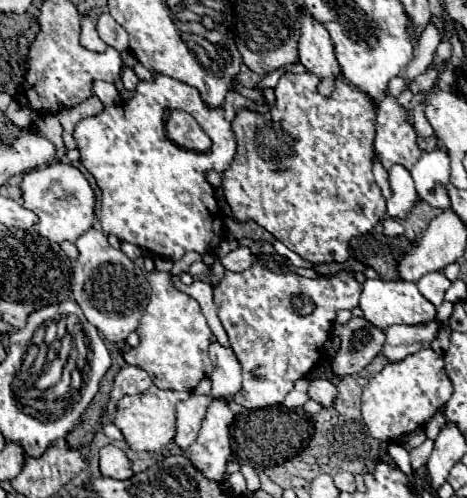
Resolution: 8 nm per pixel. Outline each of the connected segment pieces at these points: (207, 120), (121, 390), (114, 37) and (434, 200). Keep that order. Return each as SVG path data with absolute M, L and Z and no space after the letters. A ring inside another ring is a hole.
M157 76L157 78L149 80L149 82L139 82L133 98L129 98L129 100L125 100L125 102L121 102L121 104L115 104L115 106L107 106L101 114L97 114L97 116L93 116L93 118L83 118L83 120L77 124L73 136L75 136L75 142L77 142L77 150L81 152L81 164L93 174L93 178L95 178L99 190L101 190L101 218L99 218L99 220L101 220L101 226L103 226L103 232L105 232L105 234L115 234L115 236L117 236L119 240L123 240L123 242L131 242L131 244L139 246L141 250L147 250L147 252L157 254L157 256L165 256L165 258L169 258L169 260L181 260L187 252L211 254L213 250L217 250L217 246L221 244L221 240L223 240L223 236L225 236L225 228L223 228L223 220L221 220L221 216L219 216L220 210L217 201L213 198L213 188L211 188L211 184L205 180L205 172L207 172L207 170L223 172L223 170L229 168L229 164L231 164L233 158L235 158L235 134L233 134L233 130L231 130L231 124L223 118L223 108L219 108L219 106L217 106L217 108L211 108L211 106L201 98L199 90L187 86L185 82L179 82L179 80L169 78L169 76ZM175 108L189 112L189 114L199 122L203 130L207 132L207 135L212 141L209 152L185 150L185 148L173 144L173 142L167 138L167 134L165 134L165 114L167 114L167 110L175 110Z
M123 366L119 370L119 374L115 376L115 384L113 384L113 390L111 390L111 400L107 404L107 410L113 410L115 402L125 396L125 394L137 394L141 390L147 390L151 386L151 376L139 368L139 366Z
M109 12L99 14L99 18L97 18L97 32L99 32L99 38L105 44L113 46L115 50L123 52L123 50L129 48L129 38L127 38L125 28L121 24L117 24Z
M435 150L429 154L423 154L413 170L411 176L415 180L415 190L423 202L427 202L431 208L443 208L449 210L451 202L447 196L447 184L449 184L449 154L447 150Z

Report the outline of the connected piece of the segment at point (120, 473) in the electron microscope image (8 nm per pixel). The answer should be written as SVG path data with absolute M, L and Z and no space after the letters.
M103 446L101 448L101 474L105 478L115 480L127 480L133 476L131 472L131 460L115 446Z

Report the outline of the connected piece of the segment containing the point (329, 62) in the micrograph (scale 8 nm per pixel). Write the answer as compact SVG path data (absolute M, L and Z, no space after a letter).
M301 10L301 38L299 38L299 58L309 72L321 78L321 94L329 94L333 80L341 74L331 46L329 32L317 22L307 10Z

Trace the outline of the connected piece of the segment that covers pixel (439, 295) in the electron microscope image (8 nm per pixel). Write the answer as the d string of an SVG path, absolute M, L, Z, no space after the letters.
M429 272L429 274L425 274L423 276L423 290L421 290L421 294L431 302L431 304L435 304L435 306L441 306L441 302L443 302L443 294L445 294L445 290L451 286L451 282L449 282L449 278L443 274L443 272Z

